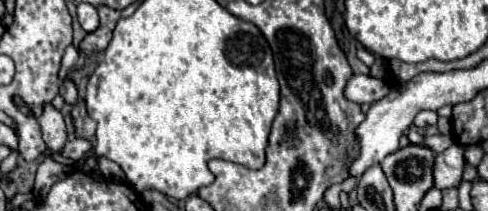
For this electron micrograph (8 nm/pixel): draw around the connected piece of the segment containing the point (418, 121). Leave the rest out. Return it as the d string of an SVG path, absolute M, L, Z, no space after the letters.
M422 111L422 113L416 115L414 125L416 125L416 127L428 127L428 125L434 125L436 119L438 119L438 115L436 115L434 111Z

